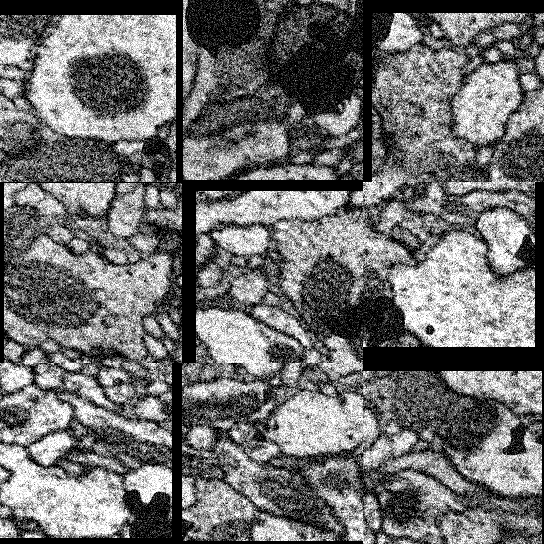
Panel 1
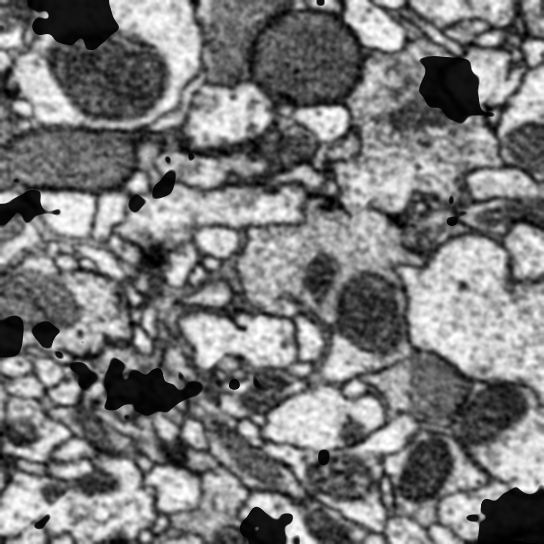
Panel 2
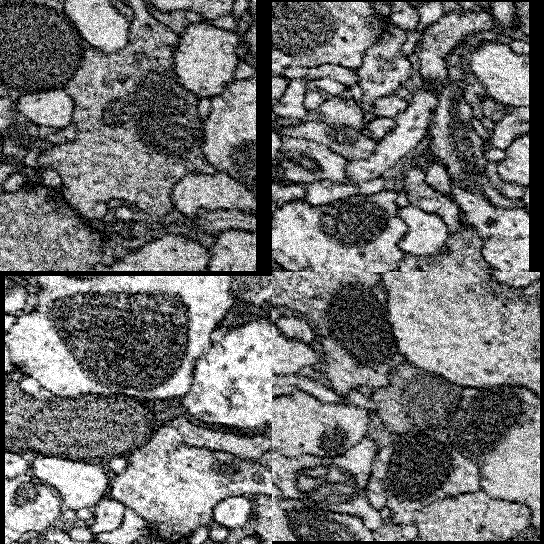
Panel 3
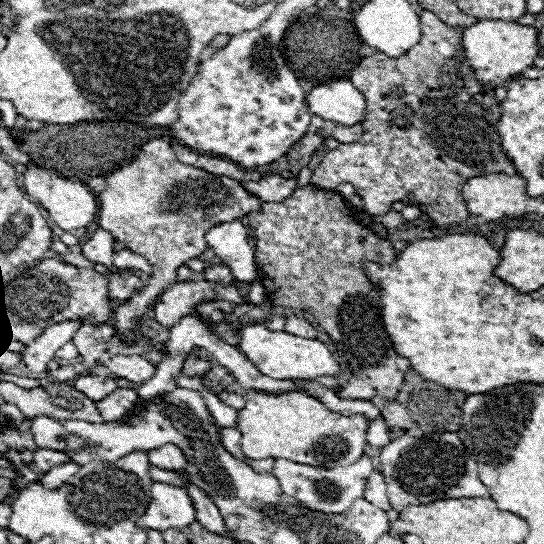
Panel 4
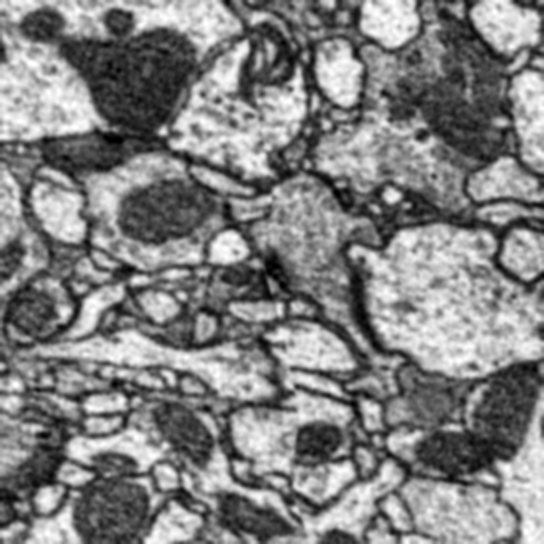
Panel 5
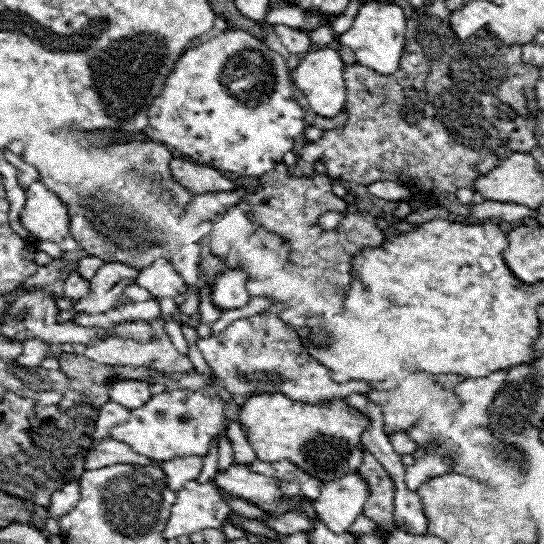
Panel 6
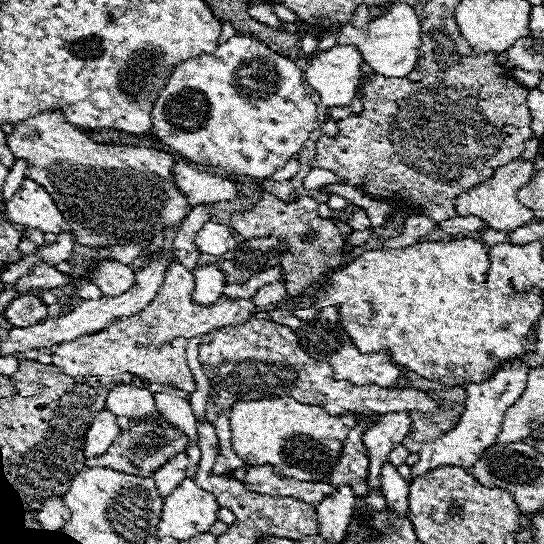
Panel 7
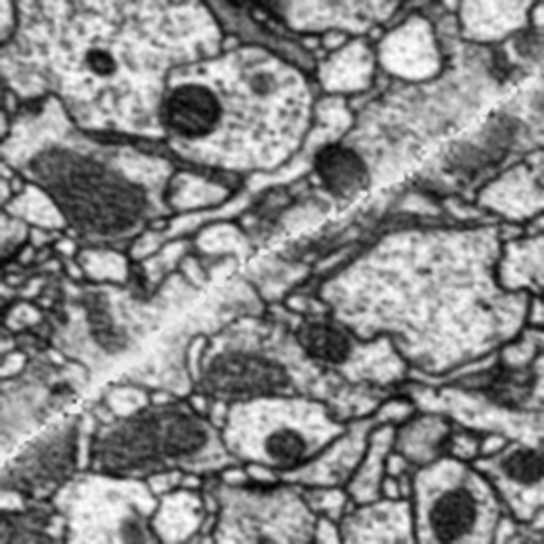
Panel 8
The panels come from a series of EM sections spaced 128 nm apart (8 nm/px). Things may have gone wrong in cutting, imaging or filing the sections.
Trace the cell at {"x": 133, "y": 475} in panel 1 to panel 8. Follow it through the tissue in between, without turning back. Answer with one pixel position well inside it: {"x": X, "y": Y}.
{"x": 180, "y": 516}

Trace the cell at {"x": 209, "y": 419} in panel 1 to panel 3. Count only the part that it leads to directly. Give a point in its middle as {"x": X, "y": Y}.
{"x": 521, "y": 121}

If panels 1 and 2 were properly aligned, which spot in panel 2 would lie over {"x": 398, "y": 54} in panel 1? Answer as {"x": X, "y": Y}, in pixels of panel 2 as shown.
{"x": 380, "y": 50}

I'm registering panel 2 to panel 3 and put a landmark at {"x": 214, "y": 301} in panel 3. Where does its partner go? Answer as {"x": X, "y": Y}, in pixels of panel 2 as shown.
{"x": 200, "y": 33}

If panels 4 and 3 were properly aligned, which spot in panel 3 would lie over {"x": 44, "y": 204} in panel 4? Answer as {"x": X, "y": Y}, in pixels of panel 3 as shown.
{"x": 49, "y": 480}

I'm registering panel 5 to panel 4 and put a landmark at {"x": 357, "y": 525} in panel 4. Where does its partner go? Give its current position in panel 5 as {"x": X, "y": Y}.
{"x": 356, "y": 513}

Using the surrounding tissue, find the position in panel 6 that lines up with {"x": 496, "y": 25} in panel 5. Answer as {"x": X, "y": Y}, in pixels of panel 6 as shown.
{"x": 504, "y": 23}

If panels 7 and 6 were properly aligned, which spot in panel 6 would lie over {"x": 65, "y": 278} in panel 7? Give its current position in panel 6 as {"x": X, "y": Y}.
{"x": 70, "y": 289}

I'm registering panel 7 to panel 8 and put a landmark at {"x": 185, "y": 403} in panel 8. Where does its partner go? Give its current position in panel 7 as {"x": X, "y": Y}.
{"x": 190, "y": 405}

